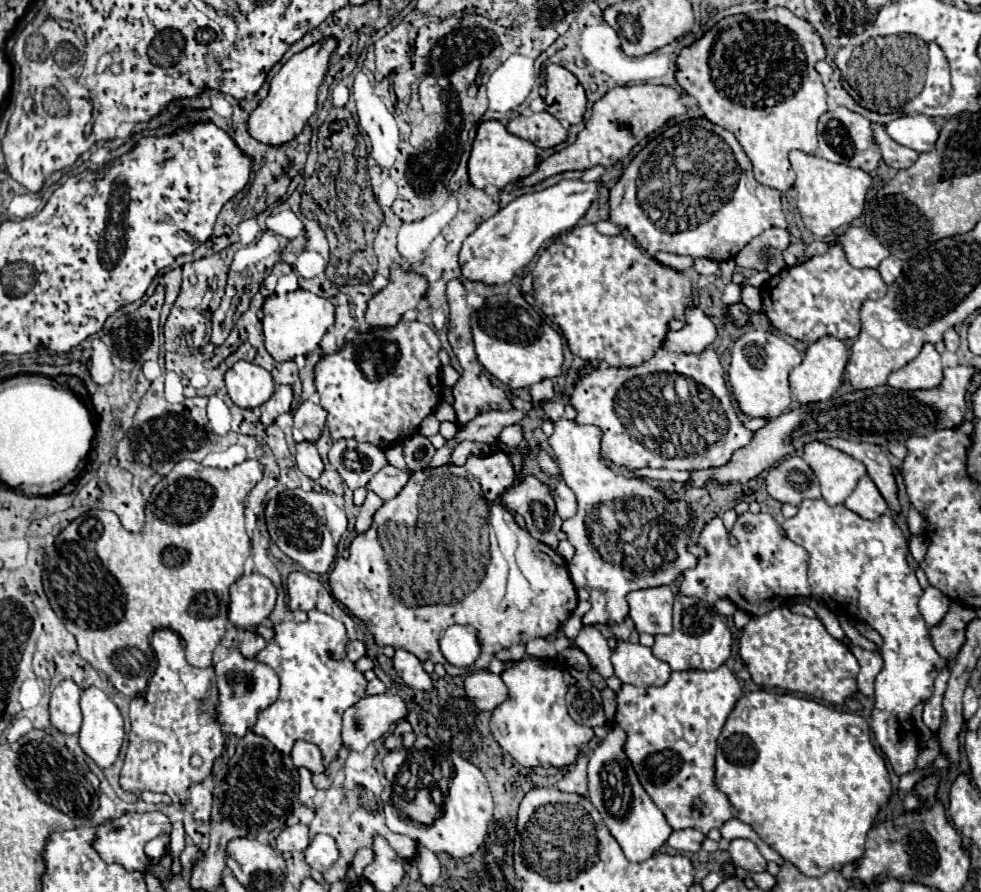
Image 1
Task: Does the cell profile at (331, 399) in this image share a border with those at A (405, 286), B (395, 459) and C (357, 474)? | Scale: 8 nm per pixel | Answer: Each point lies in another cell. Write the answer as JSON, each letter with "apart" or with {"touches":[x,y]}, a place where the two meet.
{"A":{"touches":[379,328]},"B":{"touches":[393,443]},"C":{"touches":[360,442]}}

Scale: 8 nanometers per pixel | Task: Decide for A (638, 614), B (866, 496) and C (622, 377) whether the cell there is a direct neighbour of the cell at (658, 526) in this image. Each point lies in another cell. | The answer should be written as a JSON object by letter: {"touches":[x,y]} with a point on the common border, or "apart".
{"A":{"touches":[641,589]},"B":"apart","C":{"touches":[601,438]}}

